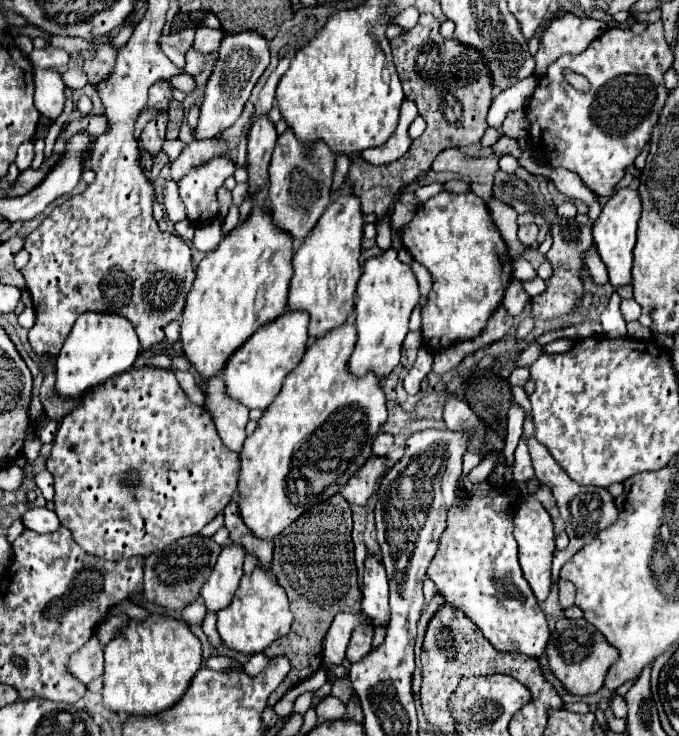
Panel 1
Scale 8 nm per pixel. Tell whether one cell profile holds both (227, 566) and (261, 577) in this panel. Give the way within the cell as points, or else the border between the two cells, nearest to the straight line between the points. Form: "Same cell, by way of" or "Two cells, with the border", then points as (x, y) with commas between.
Two cells, with the border (217, 613), (219, 610), (226, 608), (231, 603), (231, 600), (233, 599), (233, 596), (235, 595), (237, 588), (239, 587), (241, 578), (244, 575)

